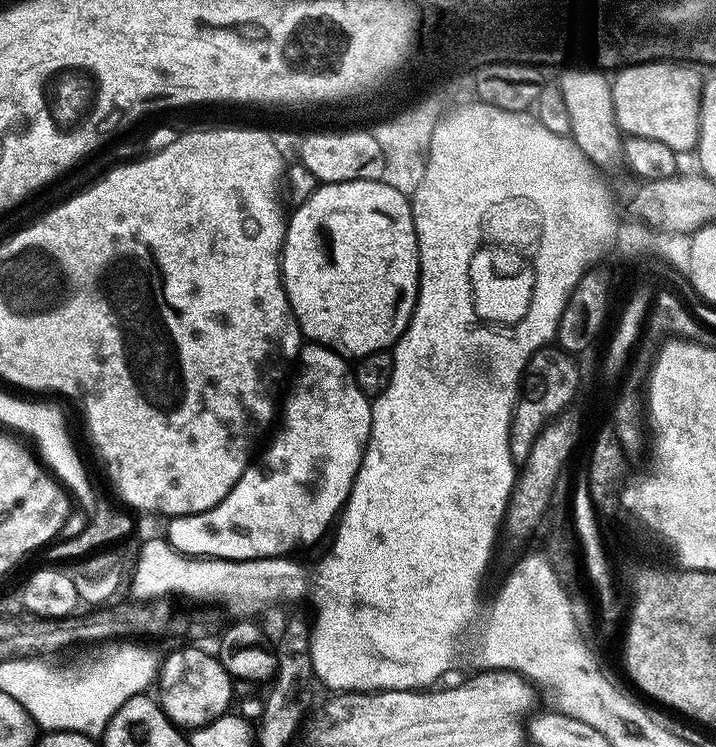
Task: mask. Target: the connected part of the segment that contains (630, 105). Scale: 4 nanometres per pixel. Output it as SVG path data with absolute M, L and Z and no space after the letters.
M655 62L621 68L611 77L612 115L616 127L628 136L662 142L669 151L691 153L700 135L700 84L691 67L676 62Z

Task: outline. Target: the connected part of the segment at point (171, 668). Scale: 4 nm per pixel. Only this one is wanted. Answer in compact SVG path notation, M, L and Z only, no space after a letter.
M184 646L177 649L160 665L160 676L158 672L160 706L168 719L181 730L199 728L204 719L216 720L231 709L228 707L232 704L233 676L222 666L217 655L200 648L203 647Z

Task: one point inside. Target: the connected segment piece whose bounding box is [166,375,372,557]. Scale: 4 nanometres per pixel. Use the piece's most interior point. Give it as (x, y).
(284, 502)

